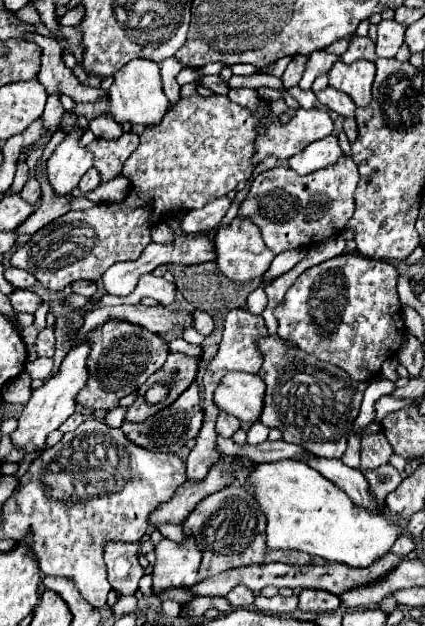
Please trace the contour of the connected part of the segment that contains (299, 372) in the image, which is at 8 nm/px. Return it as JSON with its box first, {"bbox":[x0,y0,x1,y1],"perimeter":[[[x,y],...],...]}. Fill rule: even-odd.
{"bbox":[258,336,368,460],"perimeter":[[[268,336],[258,342],[258,346],[264,354],[260,378],[266,380],[268,386],[260,422],[278,426],[286,442],[298,444],[322,458],[340,460],[346,452],[346,440],[368,382],[352,380],[344,370],[338,370],[338,366],[316,360],[298,348],[286,348],[278,336]]]}

